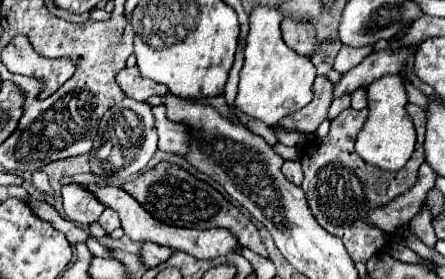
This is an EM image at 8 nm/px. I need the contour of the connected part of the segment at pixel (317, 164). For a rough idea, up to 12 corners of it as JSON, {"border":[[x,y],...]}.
{"border":[[345,108],[301,156],[301,190],[355,262],[387,246],[367,212],[413,188],[427,114],[417,146],[397,172],[355,152],[367,110]]}

